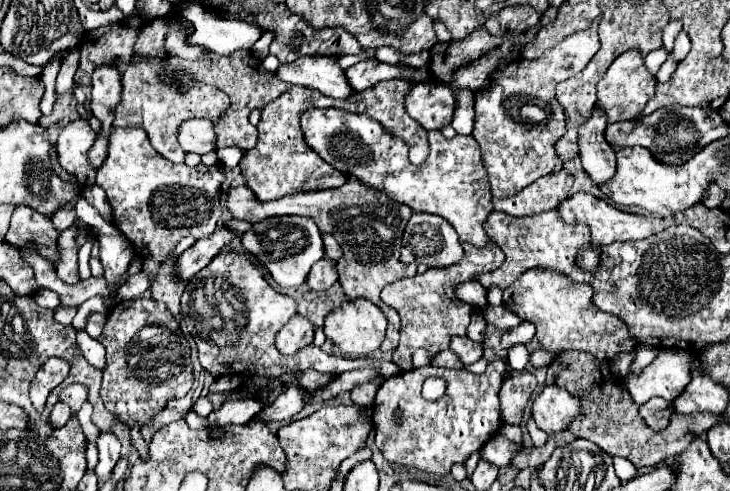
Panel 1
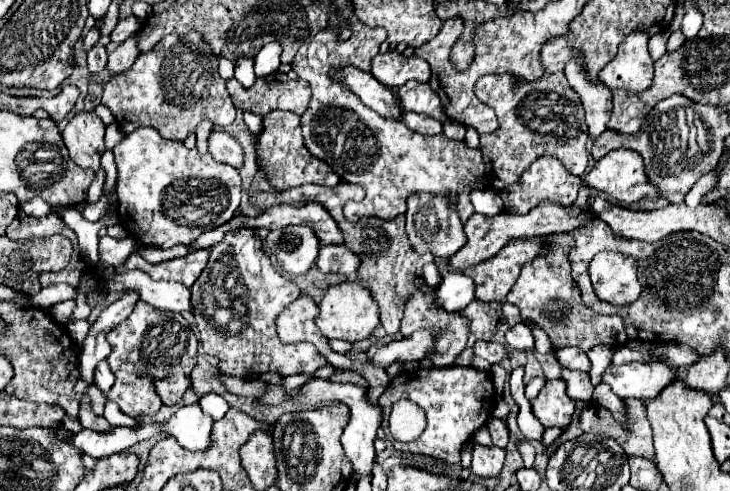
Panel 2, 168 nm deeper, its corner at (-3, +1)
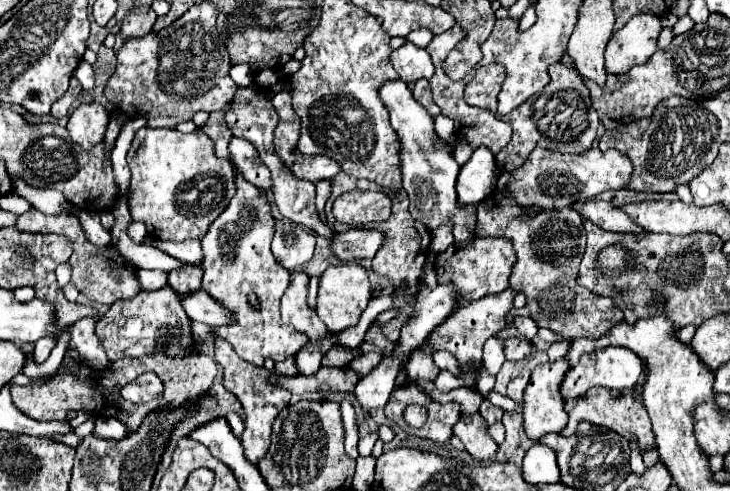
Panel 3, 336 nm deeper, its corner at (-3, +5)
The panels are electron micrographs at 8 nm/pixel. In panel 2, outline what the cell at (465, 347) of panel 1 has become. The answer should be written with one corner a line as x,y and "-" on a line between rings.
477,341
473,345
473,353
477,357
487,359
489,363
501,363
507,357
507,349
499,343
493,343
493,341

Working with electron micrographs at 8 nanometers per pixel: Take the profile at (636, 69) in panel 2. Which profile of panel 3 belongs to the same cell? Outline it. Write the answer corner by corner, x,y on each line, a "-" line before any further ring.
641,13
631,17
607,43
605,69
613,75
623,75
631,67
643,65
657,51
661,29
661,19
657,15

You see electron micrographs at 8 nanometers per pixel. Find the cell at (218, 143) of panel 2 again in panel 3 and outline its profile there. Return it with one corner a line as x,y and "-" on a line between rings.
233,137
231,143
229,143
229,151
231,151
235,167
243,173
243,177
249,183
257,185
259,189
269,191
269,187
273,183
269,179
269,169
265,167
265,163
261,163
261,159
257,155
257,149
249,141

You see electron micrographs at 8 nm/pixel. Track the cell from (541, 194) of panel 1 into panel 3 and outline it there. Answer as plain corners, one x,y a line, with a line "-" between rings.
591,147
581,155
535,149
527,157
527,161
513,175
509,175
507,189
509,195
523,207
537,205
545,209
563,209
577,201
587,201
609,189
625,189
631,171
633,167
627,155
621,155
617,149
609,149
603,153
599,147

